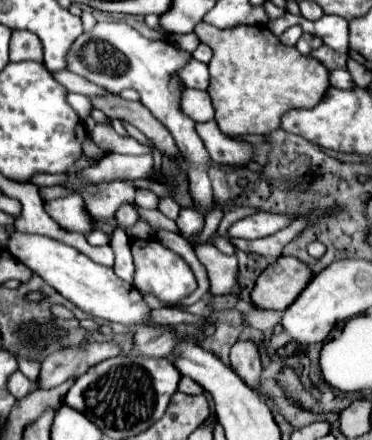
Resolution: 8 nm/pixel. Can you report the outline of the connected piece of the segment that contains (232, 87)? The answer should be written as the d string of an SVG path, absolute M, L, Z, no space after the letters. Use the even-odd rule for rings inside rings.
M200 21L194 28L204 44L214 52L210 60L210 86L208 94L216 108L216 122L226 136L250 136L250 134L270 134L280 128L282 116L294 108L314 108L328 84L328 70L312 56L302 56L294 46L284 46L267 26L257 25L257 31L249 25L240 25L232 29L219 29Z

